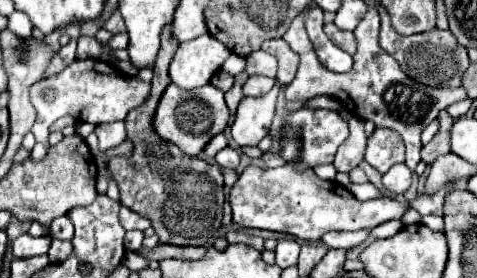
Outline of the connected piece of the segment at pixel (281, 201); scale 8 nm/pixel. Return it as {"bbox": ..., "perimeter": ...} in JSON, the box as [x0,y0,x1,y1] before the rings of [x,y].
{"bbox":[229,163,407,241],"perimeter":[[[291,163],[275,169],[261,169],[255,165],[247,167],[231,187],[229,203],[233,209],[233,223],[241,229],[253,227],[281,231],[305,241],[319,241],[329,231],[373,229],[383,221],[401,219],[407,209],[407,205],[389,197],[359,201],[343,185],[323,181],[311,169],[299,171]]]}

